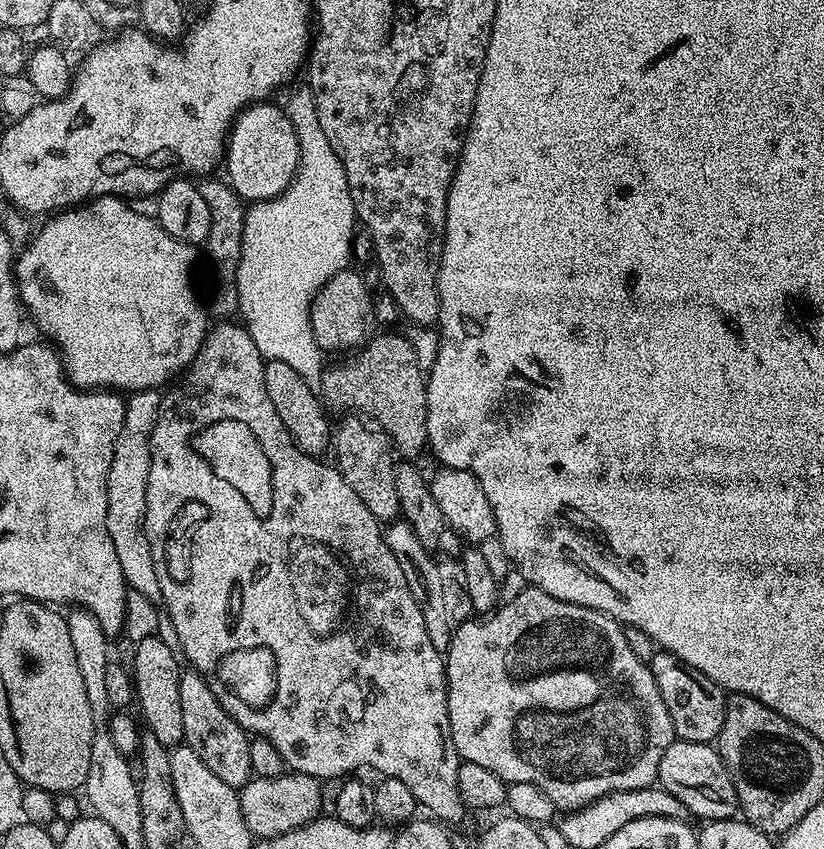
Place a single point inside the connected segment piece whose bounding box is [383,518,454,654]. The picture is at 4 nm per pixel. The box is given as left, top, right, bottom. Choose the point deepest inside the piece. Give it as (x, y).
(423, 576)

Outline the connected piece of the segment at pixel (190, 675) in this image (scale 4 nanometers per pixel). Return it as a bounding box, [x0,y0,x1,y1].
[178,670,253,789]

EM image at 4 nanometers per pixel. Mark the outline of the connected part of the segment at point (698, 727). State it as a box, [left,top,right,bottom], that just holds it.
[650,650,724,744]

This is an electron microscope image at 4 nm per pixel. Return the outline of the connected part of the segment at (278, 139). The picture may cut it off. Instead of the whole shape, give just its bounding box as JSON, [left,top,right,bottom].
[224,101,300,202]

